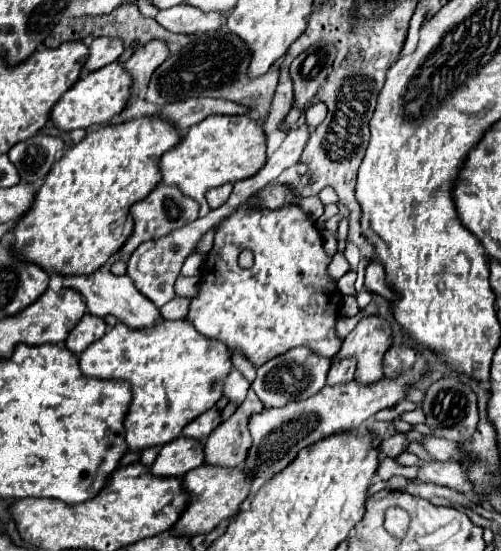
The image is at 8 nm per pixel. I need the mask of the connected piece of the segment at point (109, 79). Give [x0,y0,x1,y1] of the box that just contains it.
[51,61,131,133]

